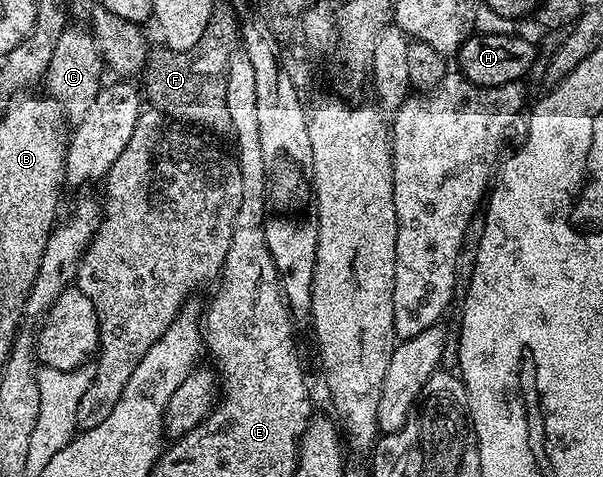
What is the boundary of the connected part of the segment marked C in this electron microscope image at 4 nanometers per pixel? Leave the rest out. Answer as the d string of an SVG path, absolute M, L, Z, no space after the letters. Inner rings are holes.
M72 23L62 31L62 35L58 35L54 56L50 59L50 67L46 67L42 85L43 88L48 88L47 96L55 102L60 113L69 122L75 123L86 116L86 111L90 111L90 103L94 103L102 87L100 72L105 72L105 69L106 66L91 32L83 24Z

